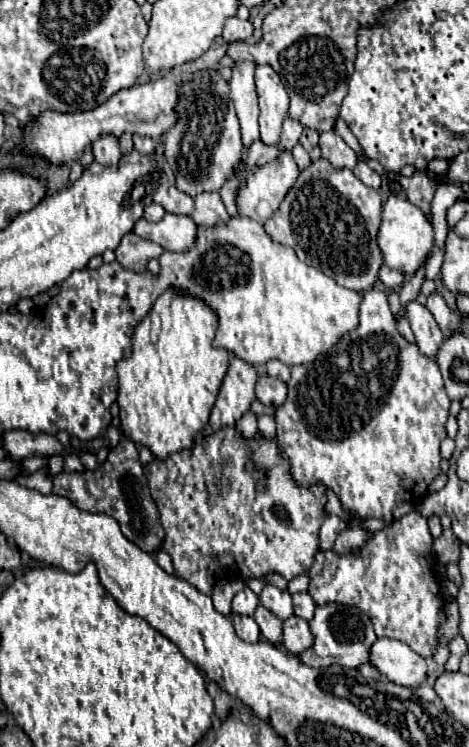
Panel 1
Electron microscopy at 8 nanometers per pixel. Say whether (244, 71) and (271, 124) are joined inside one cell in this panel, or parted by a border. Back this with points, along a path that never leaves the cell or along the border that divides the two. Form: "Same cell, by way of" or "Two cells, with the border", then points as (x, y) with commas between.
Two cells, with the border (256, 64), (254, 78), (257, 97), (259, 100), (259, 129), (261, 139)

